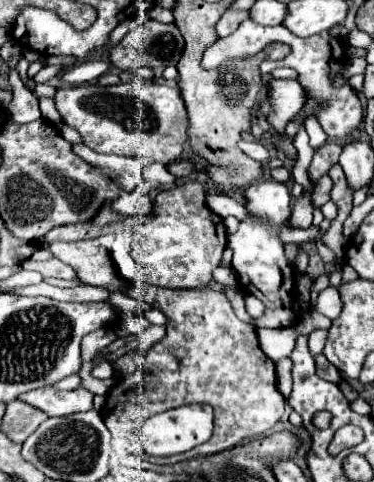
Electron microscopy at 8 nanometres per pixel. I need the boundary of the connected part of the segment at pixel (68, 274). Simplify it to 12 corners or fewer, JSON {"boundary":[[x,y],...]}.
{"boundary":[[57,257],[29,261],[43,277],[77,279],[75,271]]}

